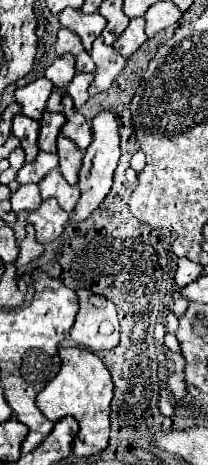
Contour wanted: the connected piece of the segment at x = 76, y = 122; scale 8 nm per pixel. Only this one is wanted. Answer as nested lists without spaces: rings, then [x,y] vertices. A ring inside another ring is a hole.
[[[69,94],[63,96],[63,106],[65,106],[63,114],[65,114],[67,122],[63,124],[61,134],[67,136],[69,140],[73,140],[77,148],[85,150],[85,148],[91,144],[91,138],[93,138],[93,136],[91,136],[91,126],[89,126],[87,120],[85,120],[77,110],[75,110],[73,100],[71,100]]]

